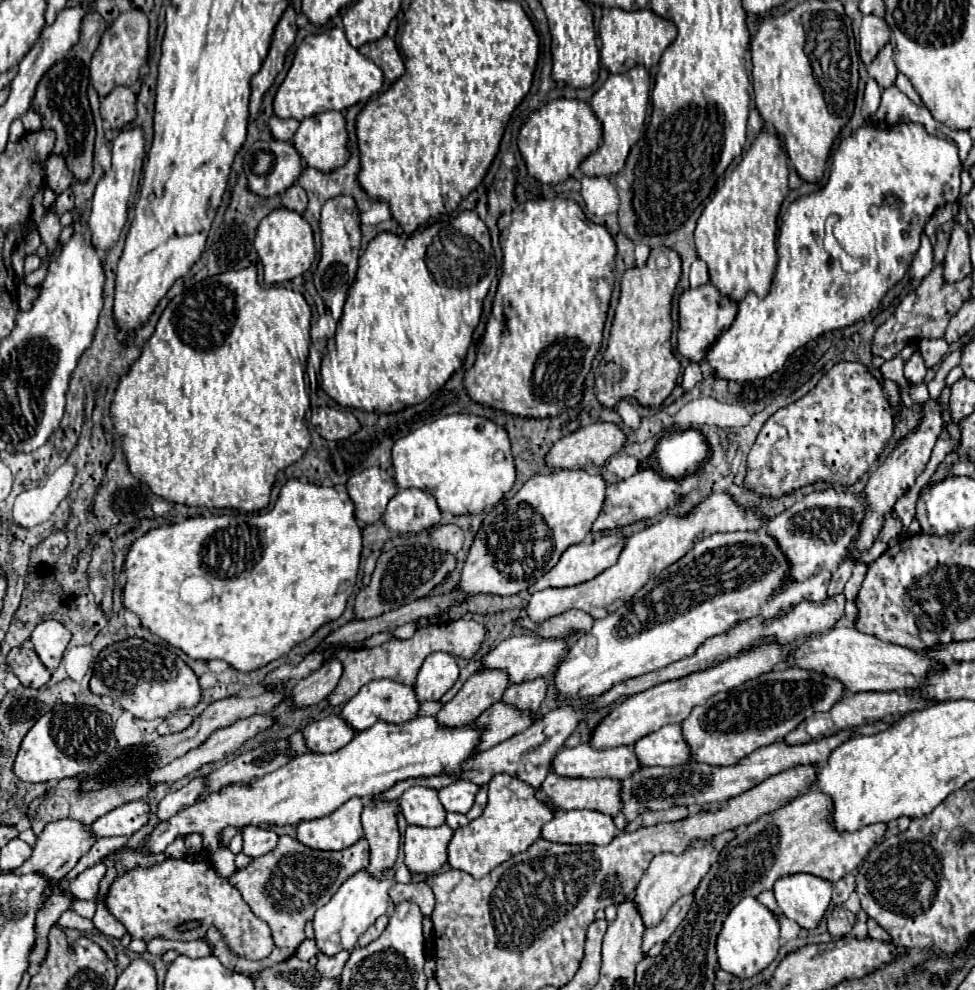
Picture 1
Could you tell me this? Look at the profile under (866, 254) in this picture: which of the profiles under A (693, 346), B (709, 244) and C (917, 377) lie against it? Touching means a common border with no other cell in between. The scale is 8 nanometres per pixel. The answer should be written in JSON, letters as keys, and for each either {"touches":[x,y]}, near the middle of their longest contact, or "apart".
{"A":{"touches":[721,332]},"B":{"touches":[773,274]},"C":"apart"}

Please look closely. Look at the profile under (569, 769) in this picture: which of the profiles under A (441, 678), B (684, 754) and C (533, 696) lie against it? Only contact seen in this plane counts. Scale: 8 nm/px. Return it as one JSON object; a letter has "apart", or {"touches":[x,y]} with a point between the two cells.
{"A":"apart","B":{"touches":[637,756]},"C":"apart"}

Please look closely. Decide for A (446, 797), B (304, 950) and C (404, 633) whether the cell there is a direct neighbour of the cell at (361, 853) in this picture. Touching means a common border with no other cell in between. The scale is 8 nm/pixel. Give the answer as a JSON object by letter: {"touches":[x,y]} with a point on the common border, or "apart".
{"A":"apart","B":{"touches":[299,945]},"C":"apart"}

